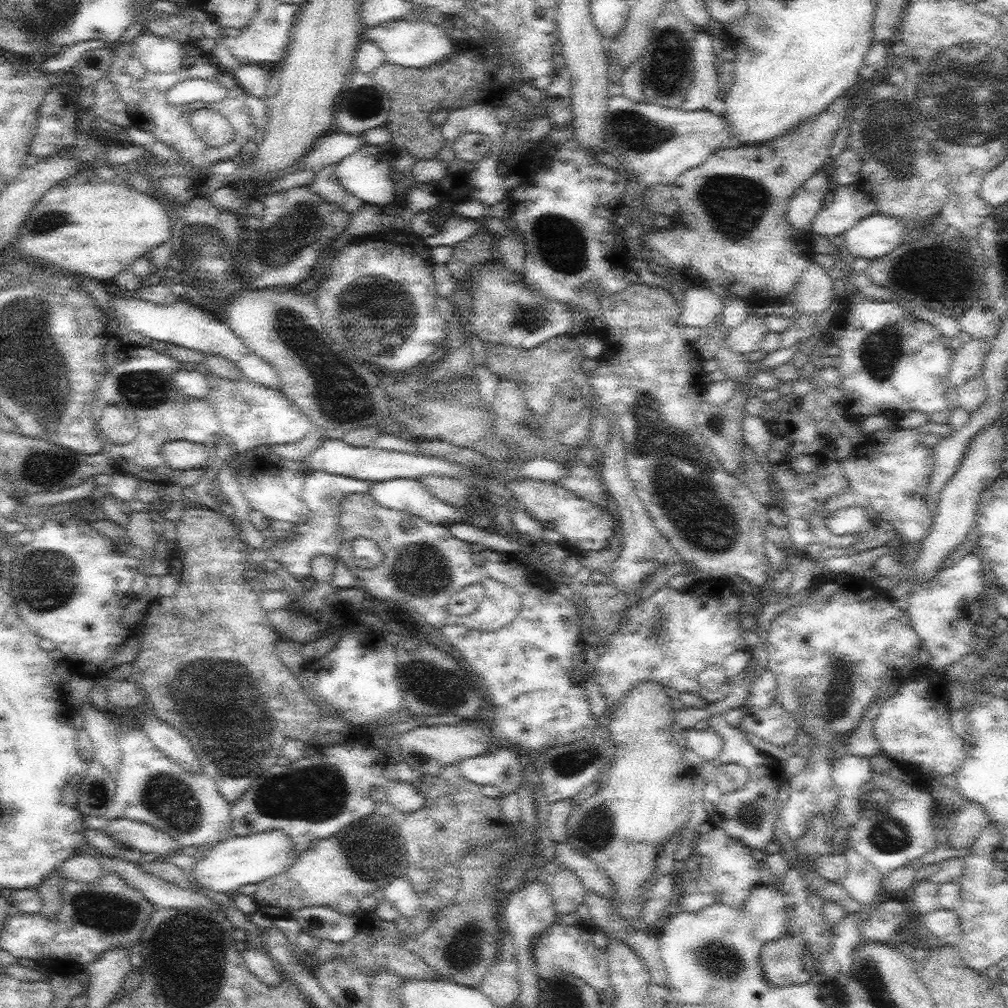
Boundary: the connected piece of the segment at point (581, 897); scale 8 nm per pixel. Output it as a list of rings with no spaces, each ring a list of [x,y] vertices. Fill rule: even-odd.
[[[559,866],[555,877],[548,882],[558,914],[574,913],[578,906],[585,903],[589,890],[580,877],[566,866]]]

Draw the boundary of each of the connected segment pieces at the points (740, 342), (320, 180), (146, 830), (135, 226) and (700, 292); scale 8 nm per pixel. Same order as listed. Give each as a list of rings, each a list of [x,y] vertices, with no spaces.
[[[749,314],[749,317],[730,332],[730,350],[736,355],[750,355],[752,352],[764,349],[768,325],[764,317]]]
[[[336,165],[319,170],[314,175],[311,184],[308,185],[312,185],[312,188],[326,202],[334,203],[337,207],[347,210],[351,214],[357,213],[365,203],[361,198],[346,190],[346,187],[338,180]]]
[[[119,819],[108,822],[103,831],[110,838],[124,844],[126,848],[139,850],[141,853],[153,853],[155,856],[173,856],[177,854],[179,842],[170,838],[168,834],[162,834],[154,826],[142,821]]]
[[[88,160],[81,165],[81,167],[66,180],[63,180],[60,184],[53,186],[44,194],[38,204],[34,206],[26,218],[23,227],[20,229],[16,242],[20,244],[20,250],[22,250],[23,258],[34,258],[33,262],[38,262],[42,265],[46,264],[58,264],[60,268],[66,268],[66,270],[82,270],[82,274],[90,276],[92,278],[98,278],[98,280],[112,280],[114,276],[118,276],[122,270],[130,269],[130,267],[139,258],[148,254],[151,250],[154,250],[157,246],[160,246],[163,242],[171,240],[171,220],[168,216],[168,211],[164,208],[164,205],[159,199],[153,197],[152,194],[138,192],[136,189],[130,189],[123,183],[110,183],[106,181],[96,173],[97,165],[93,162],[88,163]]]
[[[692,286],[686,292],[686,302],[684,302],[684,312],[682,312],[682,322],[686,326],[716,326],[716,323],[722,317],[724,311],[724,302],[722,298],[704,288],[704,286]]]

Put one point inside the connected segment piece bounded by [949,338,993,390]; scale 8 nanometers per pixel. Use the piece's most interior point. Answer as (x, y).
(969, 360)

